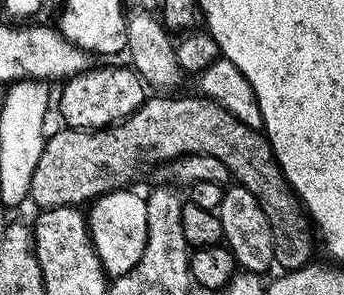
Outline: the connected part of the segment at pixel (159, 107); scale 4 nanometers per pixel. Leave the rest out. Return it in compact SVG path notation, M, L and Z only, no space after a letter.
M151 95L144 100L133 115L115 125L105 129L73 129L60 128L60 133L55 133L43 142L41 159L37 159L37 171L33 171L30 200L39 204L40 210L56 209L66 205L76 207L86 206L96 197L117 189L130 186L131 180L138 173L146 171L150 165L162 167L179 157L187 157L191 153L197 155L213 155L213 159L221 159L225 167L231 172L232 178L238 184L244 185L261 203L261 211L269 219L270 230L273 232L274 257L276 266L284 272L301 269L308 262L311 245L303 241L303 234L311 229L310 218L307 216L299 196L291 190L291 185L285 179L281 167L277 163L275 153L266 136L258 129L250 129L245 123L238 121L230 111L213 100L197 97L171 97L175 95Z

